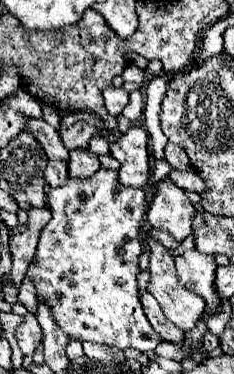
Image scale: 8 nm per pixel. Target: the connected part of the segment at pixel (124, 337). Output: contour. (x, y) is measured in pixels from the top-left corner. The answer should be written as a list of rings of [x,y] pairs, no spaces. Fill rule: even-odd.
[[[100,169],[86,179],[68,179],[62,187],[50,189],[46,205],[52,211],[52,219],[40,233],[36,257],[26,273],[26,277],[30,277],[30,281],[36,287],[38,301],[48,303],[48,307],[52,309],[52,317],[56,319],[56,325],[70,339],[94,341],[120,349],[132,347],[142,353],[154,351],[162,339],[152,329],[142,311],[136,283],[136,275],[140,273],[138,257],[142,253],[138,231],[146,225],[146,193],[142,189],[122,187],[118,183],[116,171]]]

